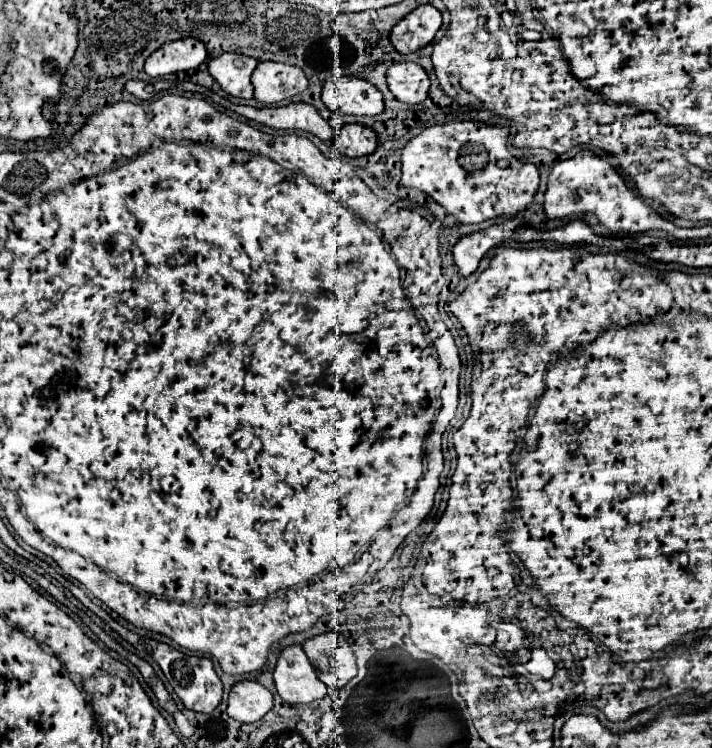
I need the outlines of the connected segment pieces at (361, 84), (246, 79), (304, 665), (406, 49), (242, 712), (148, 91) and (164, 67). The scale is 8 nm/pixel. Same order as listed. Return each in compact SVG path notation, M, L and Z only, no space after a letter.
M331 77L323 85L321 99L331 111L357 117L375 117L385 109L381 91L357 77Z
M223 53L209 59L209 73L221 85L221 89L233 97L253 99L251 75L257 69L257 61L239 53Z
M301 645L283 649L273 671L277 693L287 703L307 705L327 695L327 685L317 677L315 667L309 663Z
M421 5L405 15L391 31L391 43L401 55L423 49L439 31L441 13L433 5Z
M239 681L231 687L227 713L241 723L255 723L273 707L273 695L257 681Z
M127 81L125 89L133 93L137 99L151 99L153 97L153 85L145 81Z
M187 37L159 47L145 61L145 73L151 77L161 77L169 73L189 71L189 69L197 69L205 59L207 59L205 45L197 39Z

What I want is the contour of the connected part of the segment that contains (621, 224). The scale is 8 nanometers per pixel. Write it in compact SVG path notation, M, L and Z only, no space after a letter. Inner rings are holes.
M581 151L571 159L557 161L551 169L545 191L545 215L549 219L563 219L583 213L595 215L597 221L611 233L655 231L655 225L651 225L651 207L627 187L623 177L607 161L599 159L591 151Z

